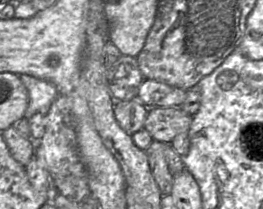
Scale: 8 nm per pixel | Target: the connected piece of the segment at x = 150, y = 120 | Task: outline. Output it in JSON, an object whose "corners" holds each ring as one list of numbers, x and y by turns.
{"corners":[[153,107,148,110,143,129,153,140,171,144,178,134,188,133,192,117,180,107]]}

